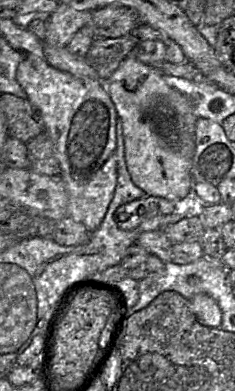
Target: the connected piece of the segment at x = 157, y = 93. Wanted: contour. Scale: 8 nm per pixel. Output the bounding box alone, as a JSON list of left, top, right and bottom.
[103,56,198,202]

